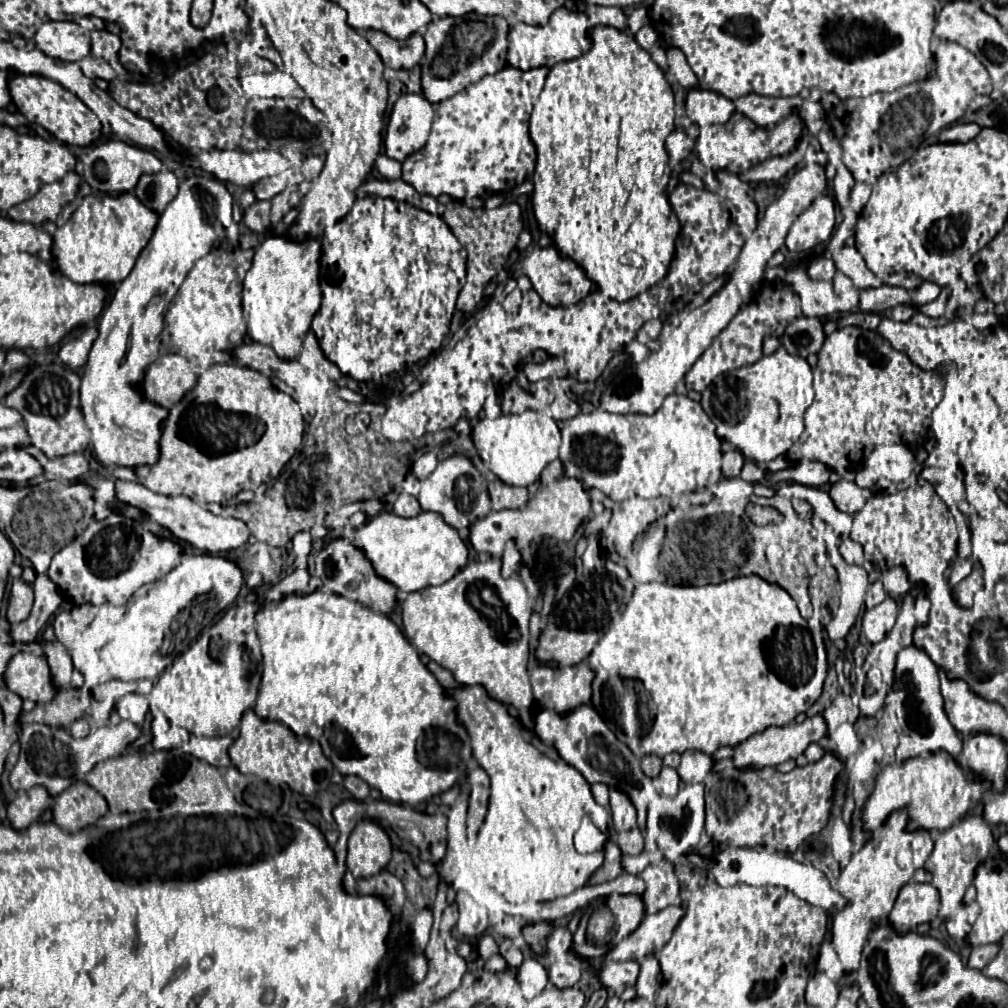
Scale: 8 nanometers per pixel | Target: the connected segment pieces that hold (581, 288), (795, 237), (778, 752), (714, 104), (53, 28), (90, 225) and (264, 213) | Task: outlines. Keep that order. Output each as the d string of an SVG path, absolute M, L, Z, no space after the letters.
M554 246L534 248L534 250L526 252L526 256L522 258L522 274L530 278L534 292L548 306L570 306L574 302L580 302L594 288L594 282L588 278L586 270L580 264L576 264L574 260L560 256Z
M818 196L810 208L806 208L794 220L786 248L792 254L808 254L818 244L828 242L836 232L836 204L830 196Z
M812 716L806 718L804 722L790 722L786 726L772 726L766 728L764 732L758 732L756 736L750 736L746 742L738 744L734 748L734 766L742 770L756 770L756 768L766 768L766 766L778 766L788 760L796 760L812 742L820 742L828 734L828 724L822 716Z
M692 88L686 96L686 118L698 126L724 124L734 114L734 102L712 90Z
M46 22L36 32L34 44L46 56L66 62L76 62L90 54L90 34L74 22Z
M122 192L118 196L84 196L72 218L54 232L56 262L76 284L116 284L132 272L140 252L148 246L148 240L156 230L158 218L158 212L144 206L132 192Z
M254 202L246 212L244 212L244 224L264 236L264 232L270 230L270 222L268 222L268 214L270 214L270 204L268 202Z

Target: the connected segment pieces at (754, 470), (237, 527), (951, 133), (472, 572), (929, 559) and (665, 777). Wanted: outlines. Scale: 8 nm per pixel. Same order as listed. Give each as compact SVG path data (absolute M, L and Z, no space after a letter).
M746 462L740 472L740 478L746 482L760 482L764 478L764 472L754 462Z
M116 480L116 492L118 492L118 500L142 510L144 514L150 514L154 520L158 520L162 526L166 526L174 540L188 542L192 548L202 550L202 552L218 554L218 552L234 550L242 544L246 544L246 540L250 536L250 532L242 520L214 516L208 510L204 510L202 506L198 506L196 502L192 502L188 496L164 496L164 494L150 492L140 482L122 482L122 480Z
M962 122L962 124L944 128L938 134L938 140L940 142L966 142L966 140L972 140L974 136L978 136L980 130L982 130L982 126L976 122Z
M492 558L486 562L470 562L452 580L440 586L428 586L408 594L402 600L402 630L420 656L428 656L450 670L458 684L480 684L498 702L524 708L532 704L526 676L532 600L524 588L518 606L508 610L500 598L498 580L502 580L500 560Z
M918 480L912 488L896 494L872 496L866 506L854 514L850 538L864 548L868 562L880 564L882 568L902 566L910 580L934 580L938 574L942 574L940 578L948 578L954 562L960 560L956 548L958 530L950 514L948 497L945 497L944 506L934 492L935 485Z
M662 768L660 770L660 776L658 776L662 782L664 782L664 794L670 794L670 796L674 796L676 792L678 792L678 784L680 784L680 778L678 778L678 774L674 772L674 770L670 770L670 768Z

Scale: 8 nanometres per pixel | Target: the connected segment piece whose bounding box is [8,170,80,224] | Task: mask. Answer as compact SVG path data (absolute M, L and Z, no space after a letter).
M72 170L68 172L68 176L64 176L64 180L46 184L44 188L40 188L36 196L26 200L24 204L10 208L8 214L14 222L42 224L46 220L56 220L62 208L78 196L78 190L80 190L80 176Z

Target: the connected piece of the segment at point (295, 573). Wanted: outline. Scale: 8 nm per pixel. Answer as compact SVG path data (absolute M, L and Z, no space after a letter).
M298 564L294 566L294 570L290 574L286 574L280 582L276 582L272 588L268 588L264 594L262 594L262 600L264 602L276 602L280 600L282 596L286 594L304 594L308 590L308 582L310 582L310 572L308 572L308 566L306 564Z

